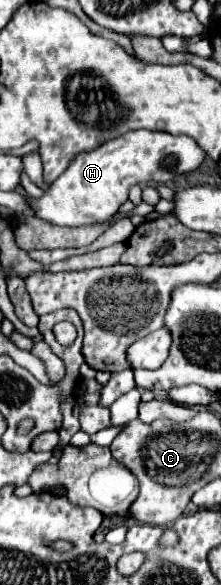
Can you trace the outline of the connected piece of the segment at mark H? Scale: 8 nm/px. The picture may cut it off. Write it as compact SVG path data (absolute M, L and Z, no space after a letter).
M138 129L138 131L128 131L128 133L124 133L112 141L106 141L92 151L84 151L84 153L76 155L76 159L72 159L68 169L52 183L52 187L48 187L44 191L42 197L32 197L22 185L20 185L20 191L16 191L16 193L26 199L28 207L34 211L34 215L38 219L48 221L50 225L86 227L86 225L108 221L120 209L120 205L126 203L128 189L132 185L152 183L152 181L154 183L168 183L180 173L190 173L190 171L198 169L202 159L204 159L204 151L196 145L194 139L190 139L186 135L170 135L170 133L162 133L162 131Z

